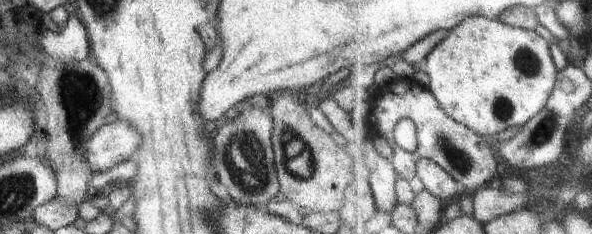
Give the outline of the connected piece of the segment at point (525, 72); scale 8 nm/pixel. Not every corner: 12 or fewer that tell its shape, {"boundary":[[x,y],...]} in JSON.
{"boundary":[[469,17],[429,89],[487,139],[547,107],[561,73],[535,30]]}

